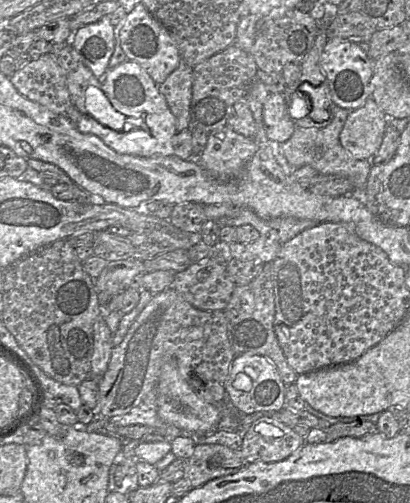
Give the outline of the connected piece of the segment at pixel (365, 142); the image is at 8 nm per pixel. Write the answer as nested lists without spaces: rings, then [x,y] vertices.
[[[369,97],[361,107],[350,111],[340,133],[340,143],[354,158],[371,160],[382,143],[387,125],[386,114]]]

